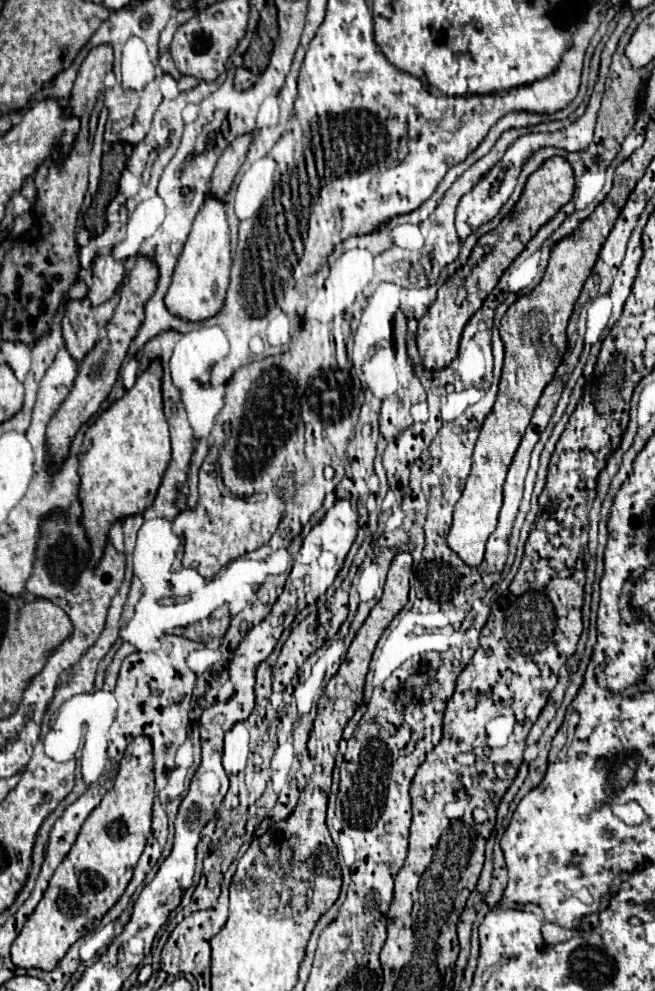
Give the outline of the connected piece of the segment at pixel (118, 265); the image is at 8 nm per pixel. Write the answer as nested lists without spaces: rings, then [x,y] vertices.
[[[98,254],[92,266],[92,286],[88,292],[88,302],[100,306],[110,300],[118,286],[126,278],[126,262],[116,260],[112,254]]]

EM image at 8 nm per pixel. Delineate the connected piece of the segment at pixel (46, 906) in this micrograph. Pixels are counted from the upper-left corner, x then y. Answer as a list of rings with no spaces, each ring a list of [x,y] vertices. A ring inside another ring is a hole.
[[[138,736],[132,740],[132,744],[126,748],[124,758],[120,760],[120,770],[114,780],[112,790],[102,798],[100,806],[94,808],[94,812],[86,818],[76,844],[64,858],[64,862],[54,872],[48,890],[44,892],[44,898],[24,924],[24,930],[18,934],[18,938],[12,944],[12,962],[18,968],[40,968],[40,970],[54,970],[58,962],[66,956],[68,948],[80,940],[82,936],[94,932],[104,914],[122,898],[128,882],[132,880],[134,868],[144,852],[146,840],[152,834],[152,804],[154,804],[154,760],[152,760],[152,742],[148,736]]]

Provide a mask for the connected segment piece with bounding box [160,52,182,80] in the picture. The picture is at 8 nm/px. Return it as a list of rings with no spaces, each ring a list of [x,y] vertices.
[[[168,52],[160,56],[160,68],[162,68],[166,74],[170,74],[174,80],[180,80],[180,78],[182,78],[182,74],[180,74],[178,68],[174,66],[174,62],[172,62],[172,58],[170,58]]]

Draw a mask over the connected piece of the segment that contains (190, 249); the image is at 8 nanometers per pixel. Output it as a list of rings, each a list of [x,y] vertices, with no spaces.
[[[206,198],[202,210],[198,212],[188,242],[178,258],[172,284],[166,292],[166,308],[188,322],[204,322],[216,316],[226,298],[226,290],[230,284],[230,232],[226,222],[226,204],[214,198]]]

